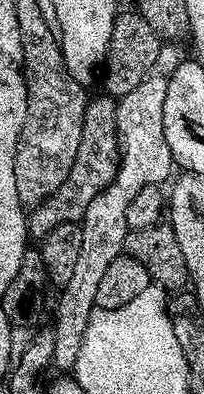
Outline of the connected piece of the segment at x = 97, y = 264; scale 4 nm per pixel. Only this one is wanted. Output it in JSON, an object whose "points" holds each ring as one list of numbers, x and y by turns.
{"points":[[176,43,161,44,158,59,154,59,154,67,146,71,146,79,142,79,142,83,138,83,138,87,134,87,130,95,116,101,116,138,120,140,120,160,114,179,99,197,92,200,90,207,84,212,84,220,79,222,82,231,82,251,78,255,78,263,74,267,69,282,59,292,61,295,56,307,56,325,52,327,55,335,54,355,52,356,55,368,68,369,68,371,75,368,79,348,82,345,82,336,85,335,86,327,89,326,90,315,97,308,99,281,102,280,105,271,110,268,110,263,114,263,114,259,118,259,126,249,130,232,126,223,126,207,130,207,130,199,134,199,134,195,138,195,142,187,163,186,163,181,167,182,173,176,174,162,170,155,170,146,166,144,166,131,162,127,162,106,166,104,166,90,170,87,170,79,178,71,182,60,180,47]]}

